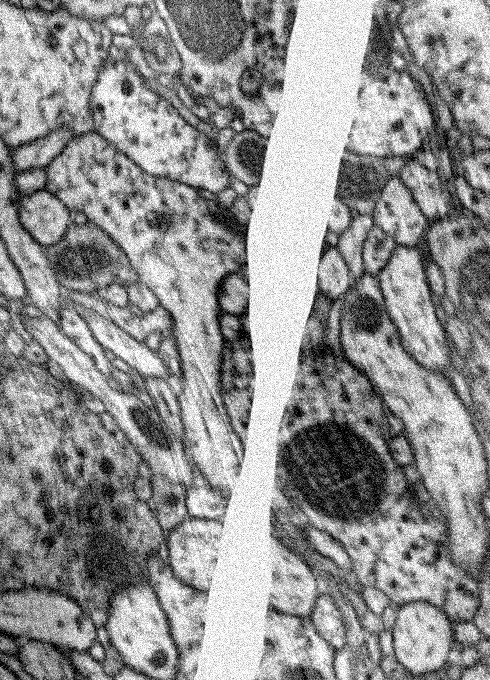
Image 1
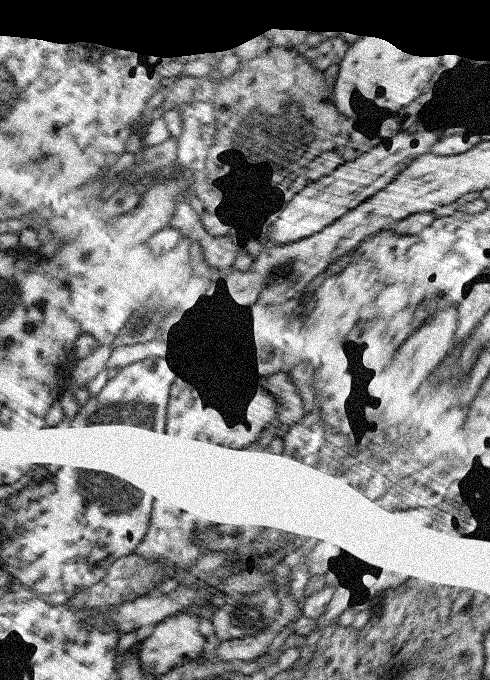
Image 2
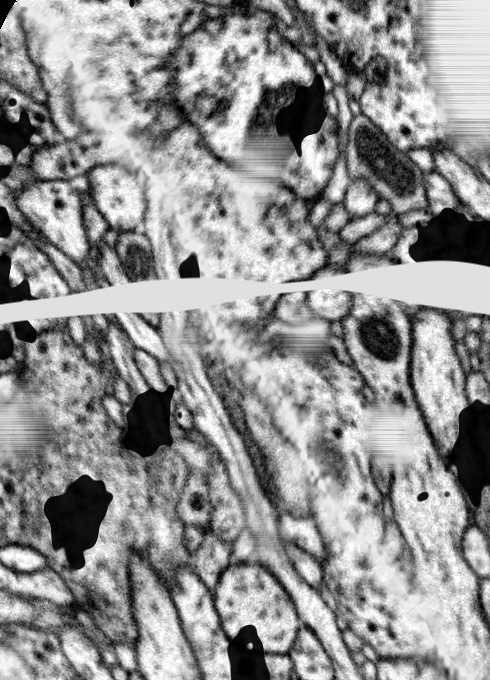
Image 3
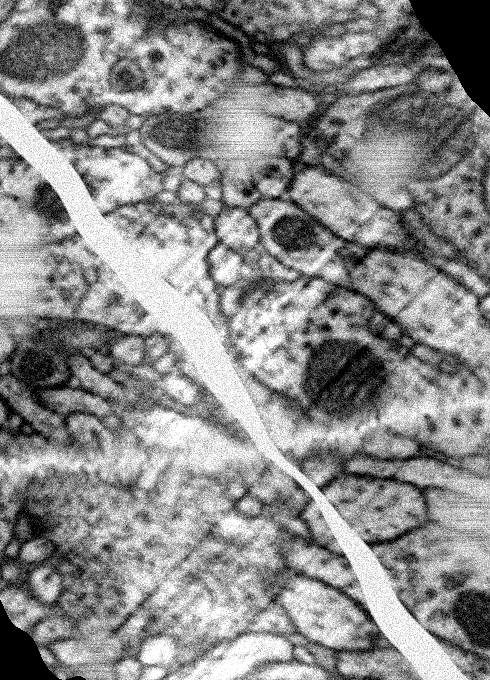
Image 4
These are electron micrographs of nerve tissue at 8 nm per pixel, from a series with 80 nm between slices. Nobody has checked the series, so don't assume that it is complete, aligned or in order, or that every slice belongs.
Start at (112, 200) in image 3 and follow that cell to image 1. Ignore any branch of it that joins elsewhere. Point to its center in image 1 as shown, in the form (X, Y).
(42, 214)

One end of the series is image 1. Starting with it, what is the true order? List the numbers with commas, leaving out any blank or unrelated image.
1, 4, 3, 2

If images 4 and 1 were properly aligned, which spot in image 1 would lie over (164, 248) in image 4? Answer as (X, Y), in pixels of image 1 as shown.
(190, 240)

